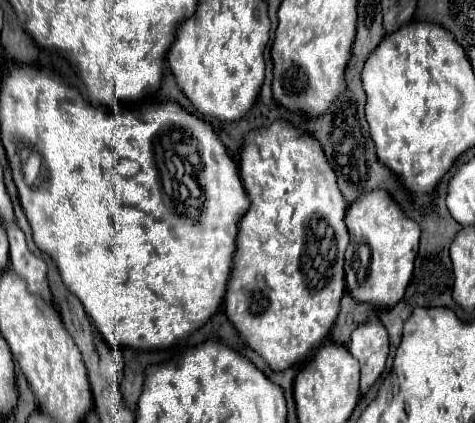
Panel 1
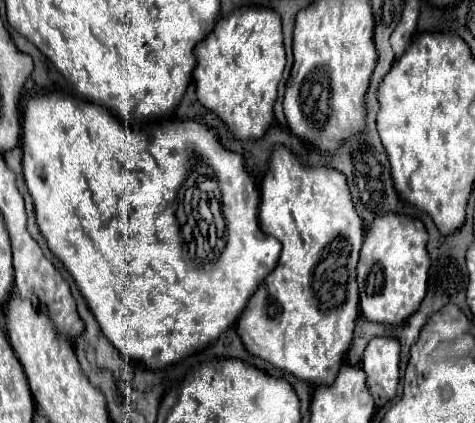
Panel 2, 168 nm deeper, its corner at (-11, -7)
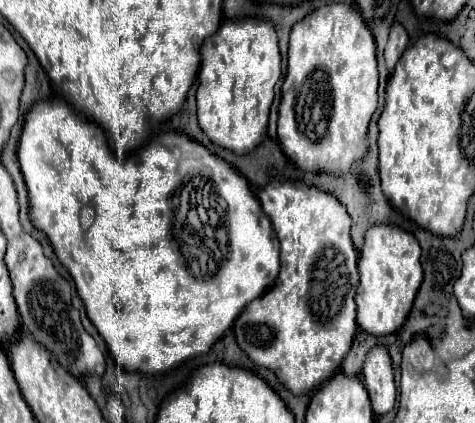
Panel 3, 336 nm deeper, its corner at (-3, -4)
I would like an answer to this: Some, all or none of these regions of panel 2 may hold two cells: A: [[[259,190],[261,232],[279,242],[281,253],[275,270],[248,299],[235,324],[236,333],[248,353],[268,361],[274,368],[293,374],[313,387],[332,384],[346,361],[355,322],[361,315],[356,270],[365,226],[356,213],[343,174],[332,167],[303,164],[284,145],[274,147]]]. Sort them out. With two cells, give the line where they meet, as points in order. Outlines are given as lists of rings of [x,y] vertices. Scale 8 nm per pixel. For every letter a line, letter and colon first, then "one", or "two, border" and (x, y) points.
A: one

